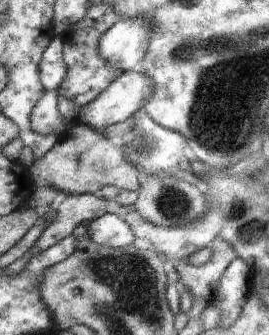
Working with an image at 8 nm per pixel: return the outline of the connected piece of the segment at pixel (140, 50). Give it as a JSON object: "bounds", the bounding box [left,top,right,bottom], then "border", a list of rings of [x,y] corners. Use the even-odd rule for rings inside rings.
{"bounds":[98,18,150,73],"border":[[[120,18],[117,20],[108,30],[104,31],[104,34],[98,39],[98,54],[111,66],[115,67],[118,73],[129,72],[139,69],[141,61],[144,59],[144,55],[147,53],[150,38],[150,24],[144,18]]]}

